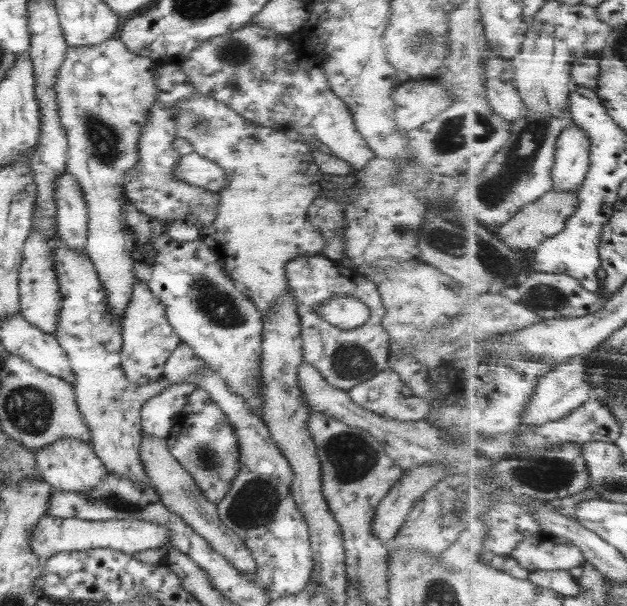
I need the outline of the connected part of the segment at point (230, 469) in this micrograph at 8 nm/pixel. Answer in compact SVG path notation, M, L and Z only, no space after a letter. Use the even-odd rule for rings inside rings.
M196 389L188 397L186 406L175 417L166 441L168 451L192 477L205 498L218 505L241 466L237 457L235 428L206 391Z

